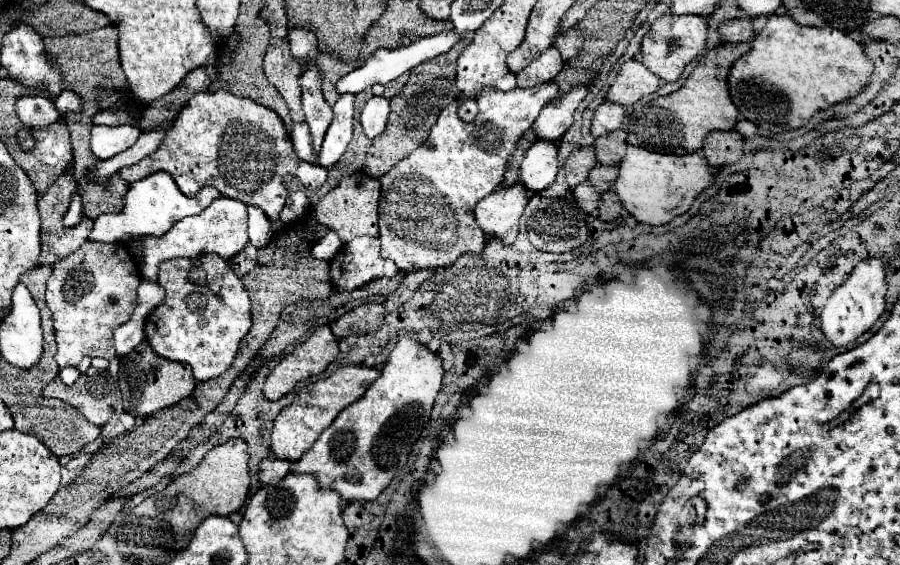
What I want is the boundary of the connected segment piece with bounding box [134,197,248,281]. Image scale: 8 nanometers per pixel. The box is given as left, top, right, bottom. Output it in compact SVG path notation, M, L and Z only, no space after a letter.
M220 197L216 199L204 213L196 217L184 217L178 221L168 233L162 237L134 237L134 245L140 253L140 271L144 281L156 281L158 279L158 267L166 259L176 259L176 257L198 257L202 253L218 253L222 259L234 257L244 245L248 243L248 211L246 205L236 201L236 199L226 199Z

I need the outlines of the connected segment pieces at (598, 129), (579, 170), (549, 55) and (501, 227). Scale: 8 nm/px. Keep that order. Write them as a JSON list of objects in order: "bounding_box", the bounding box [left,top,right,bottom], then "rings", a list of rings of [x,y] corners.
[{"bounding_box":[590,101,626,137],"rings":[[[604,101],[594,111],[592,125],[590,125],[590,135],[600,137],[604,133],[620,129],[622,123],[624,123],[624,117],[626,117],[626,107],[622,107],[618,103],[612,103],[612,101]]]},{"bounding_box":[562,147,596,189],"rings":[[[578,147],[574,149],[566,161],[562,163],[564,175],[566,175],[566,183],[570,185],[570,189],[574,189],[576,185],[586,181],[588,171],[596,165],[596,155],[594,155],[594,147]]]},{"bounding_box":[516,47,562,87],"rings":[[[548,47],[542,51],[526,69],[516,75],[518,87],[536,87],[552,81],[562,69],[562,59],[556,47]]]},{"bounding_box":[476,183,528,243],"rings":[[[520,183],[506,189],[500,187],[476,205],[476,223],[486,235],[506,243],[506,233],[518,233],[518,221],[526,203],[528,195]]]}]

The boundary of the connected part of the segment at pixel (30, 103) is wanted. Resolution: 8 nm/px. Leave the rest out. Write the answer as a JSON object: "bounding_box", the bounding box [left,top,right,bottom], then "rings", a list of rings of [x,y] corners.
{"bounding_box":[16,97,60,129],"rings":[[[20,97],[16,103],[16,113],[28,129],[48,127],[60,119],[58,109],[46,97]]]}

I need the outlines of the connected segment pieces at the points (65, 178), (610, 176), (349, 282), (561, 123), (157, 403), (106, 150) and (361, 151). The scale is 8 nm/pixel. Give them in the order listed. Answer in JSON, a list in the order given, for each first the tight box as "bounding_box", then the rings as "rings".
[{"bounding_box":[38,167,94,265],"rings":[[[68,167],[48,189],[46,193],[38,199],[38,211],[40,211],[40,217],[42,217],[42,253],[40,253],[40,263],[44,265],[52,265],[56,261],[60,261],[60,257],[66,257],[68,253],[76,251],[90,235],[92,231],[92,225],[94,221],[92,219],[82,219],[80,225],[76,225],[74,229],[64,229],[62,227],[62,217],[72,201],[72,195],[76,191],[76,181],[74,181],[74,175],[72,175],[72,169]]]},{"bounding_box":[588,165,616,193],"rings":[[[596,165],[592,173],[588,175],[588,183],[598,189],[600,193],[612,189],[612,181],[616,179],[616,167],[614,165]]]},{"bounding_box":[330,237,398,291],"rings":[[[356,237],[332,259],[330,277],[338,291],[350,291],[378,277],[394,277],[398,267],[380,257],[378,237]]]},{"bounding_box":[532,87,588,141],"rings":[[[574,87],[560,99],[554,99],[552,103],[548,103],[532,125],[532,129],[536,131],[536,137],[544,141],[560,141],[566,129],[574,123],[574,111],[578,109],[586,93],[588,93],[588,87]]]},{"bounding_box":[118,341,196,415],"rings":[[[142,341],[132,353],[120,357],[120,379],[118,379],[124,409],[132,415],[150,415],[158,409],[170,407],[176,401],[188,397],[196,385],[192,377],[192,369],[184,363],[168,361],[152,351],[152,347]]]},{"bounding_box":[90,125,140,159],"rings":[[[94,125],[90,147],[92,153],[98,159],[110,159],[118,153],[126,151],[136,143],[140,135],[140,129],[134,125],[120,125],[120,127],[108,127],[108,125]]]},{"bounding_box":[322,111,370,191],"rings":[[[360,111],[354,113],[354,137],[346,149],[346,153],[340,157],[340,161],[336,165],[330,167],[328,171],[328,183],[322,187],[324,191],[334,189],[344,177],[350,177],[354,173],[360,173],[364,167],[364,157],[366,151],[370,149],[370,139],[362,133],[362,125],[360,125]]]}]

